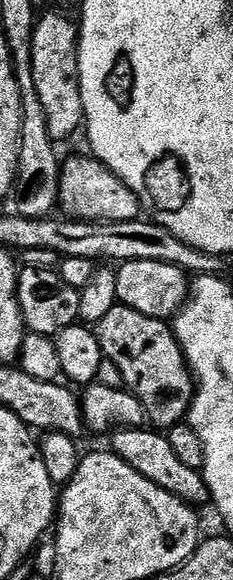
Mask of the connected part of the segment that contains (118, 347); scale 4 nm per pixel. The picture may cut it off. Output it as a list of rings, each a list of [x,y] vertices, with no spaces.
[[[119,302],[96,325],[95,331],[105,359],[119,366],[125,388],[143,402],[148,423],[154,429],[168,430],[188,417],[195,381],[177,335],[166,321],[139,314],[139,310],[131,310]]]

